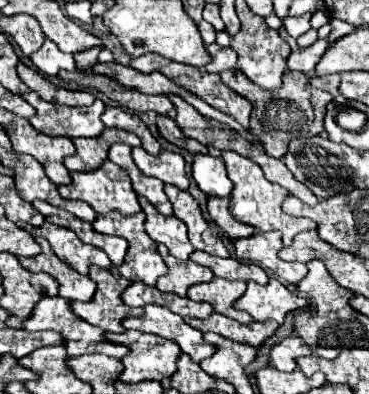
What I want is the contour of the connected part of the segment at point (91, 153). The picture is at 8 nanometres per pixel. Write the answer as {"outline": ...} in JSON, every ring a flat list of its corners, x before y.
{"outline":[[105,129,99,137,75,137,73,145,77,151,63,163,69,171,93,171,107,159,107,151,115,141,129,147,139,147,139,137,135,137,135,133,127,133,123,129]]}

